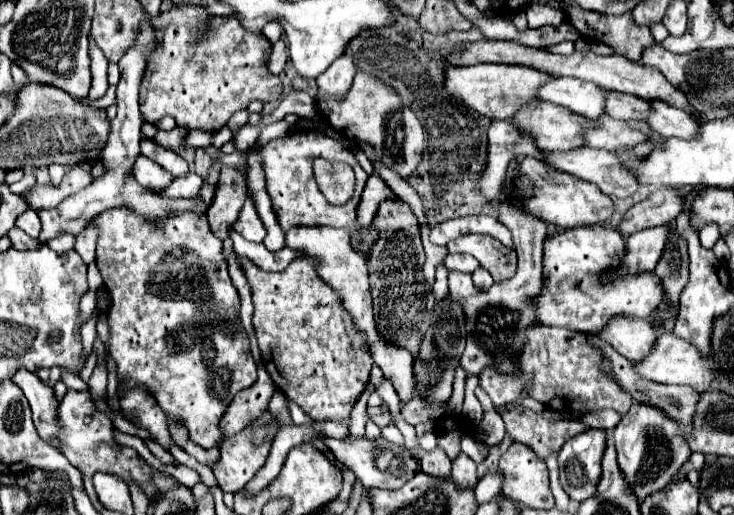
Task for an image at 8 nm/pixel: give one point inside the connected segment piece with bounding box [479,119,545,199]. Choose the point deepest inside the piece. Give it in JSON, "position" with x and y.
{"position":[505,143]}

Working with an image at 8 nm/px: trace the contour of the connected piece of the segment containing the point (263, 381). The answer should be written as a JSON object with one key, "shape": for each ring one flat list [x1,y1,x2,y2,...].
{"shape":[[261,365,257,383,249,389,241,391,233,399,229,409,225,411,225,415,221,419,221,433,225,437,231,437,231,435,243,431,251,421,257,419,257,415,261,415,267,409,273,391,275,391,275,385,273,385,269,373,265,371,265,367]]}

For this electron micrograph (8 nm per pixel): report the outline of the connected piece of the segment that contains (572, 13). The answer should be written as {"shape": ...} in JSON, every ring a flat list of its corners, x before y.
{"shape":[[569,9,569,23,579,31,579,35,591,43,605,43,613,47,615,53,639,61,645,47,653,45,649,27,639,27,633,23,631,13,625,15,601,15,583,9]]}

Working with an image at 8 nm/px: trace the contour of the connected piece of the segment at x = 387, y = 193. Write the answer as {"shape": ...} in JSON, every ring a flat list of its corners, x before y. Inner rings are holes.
{"shape":[[373,173,369,179,367,179,367,185,363,189,363,195,361,195,361,201,359,201,359,207,357,207,357,221,367,225,371,223,375,211,377,211,377,205,385,199,395,199,395,193]]}

